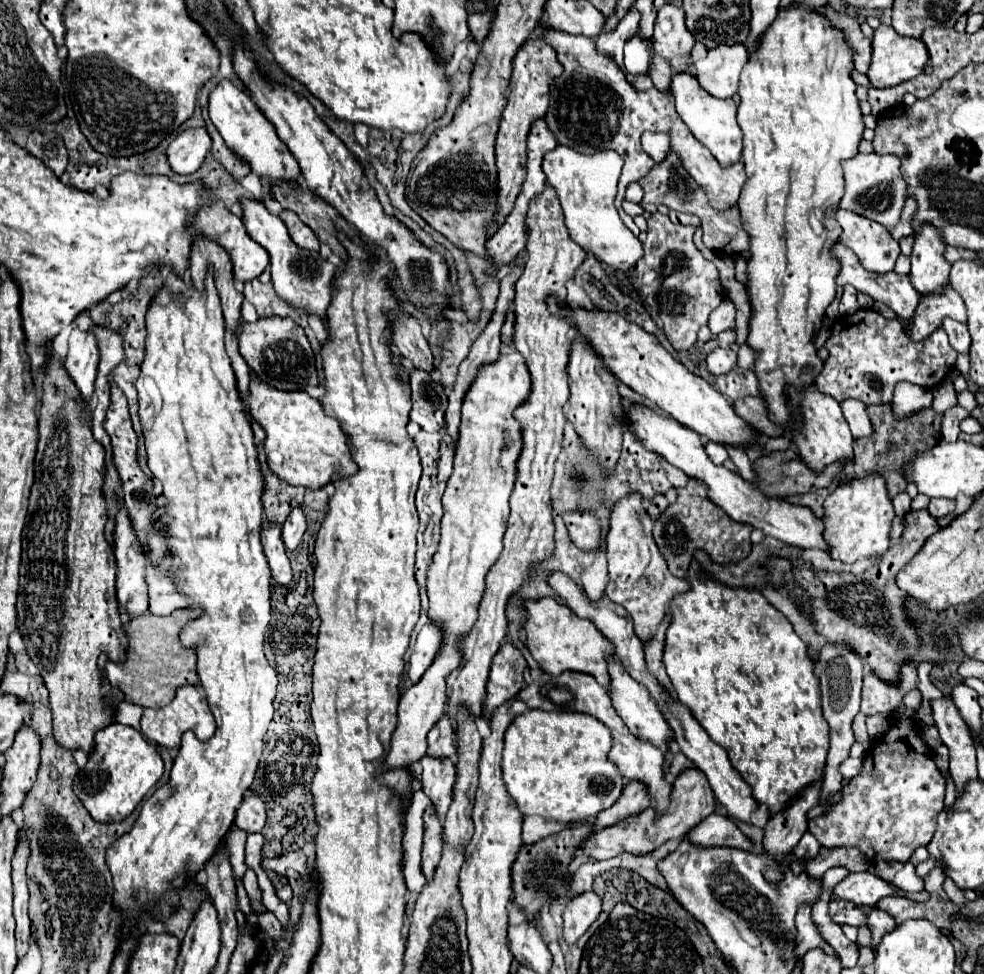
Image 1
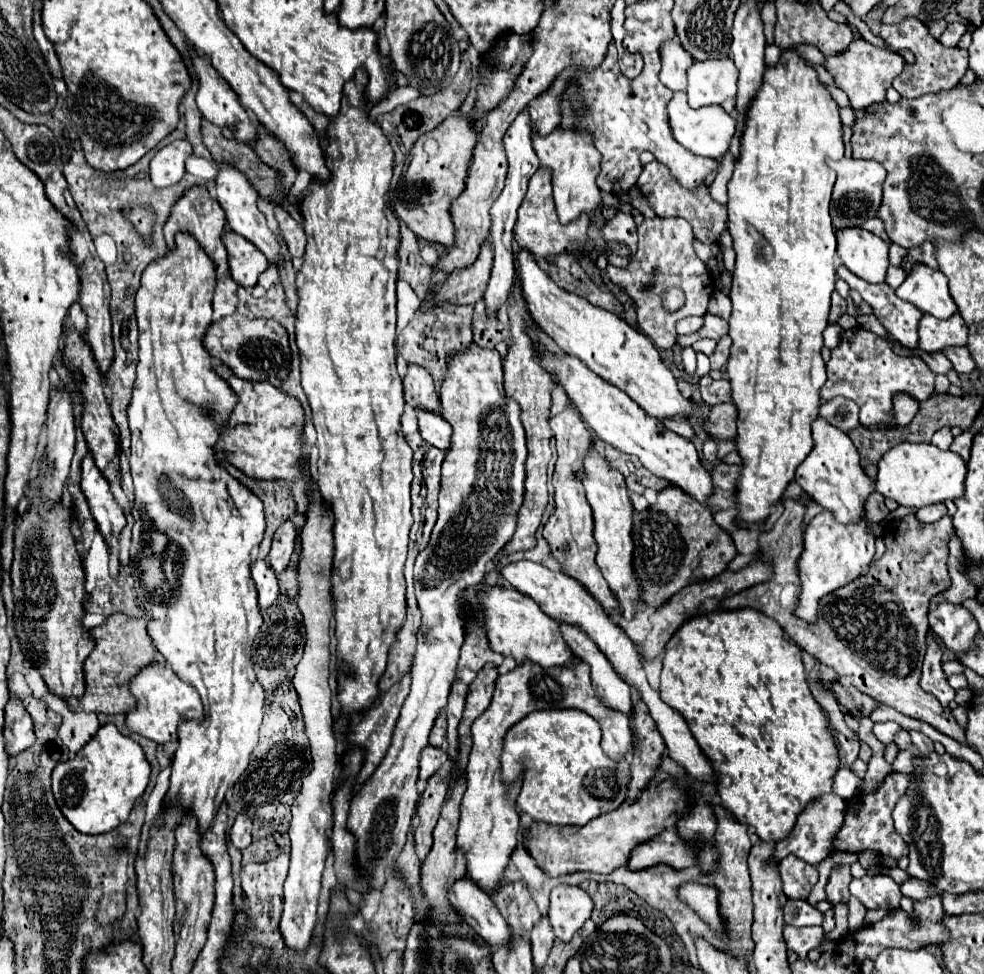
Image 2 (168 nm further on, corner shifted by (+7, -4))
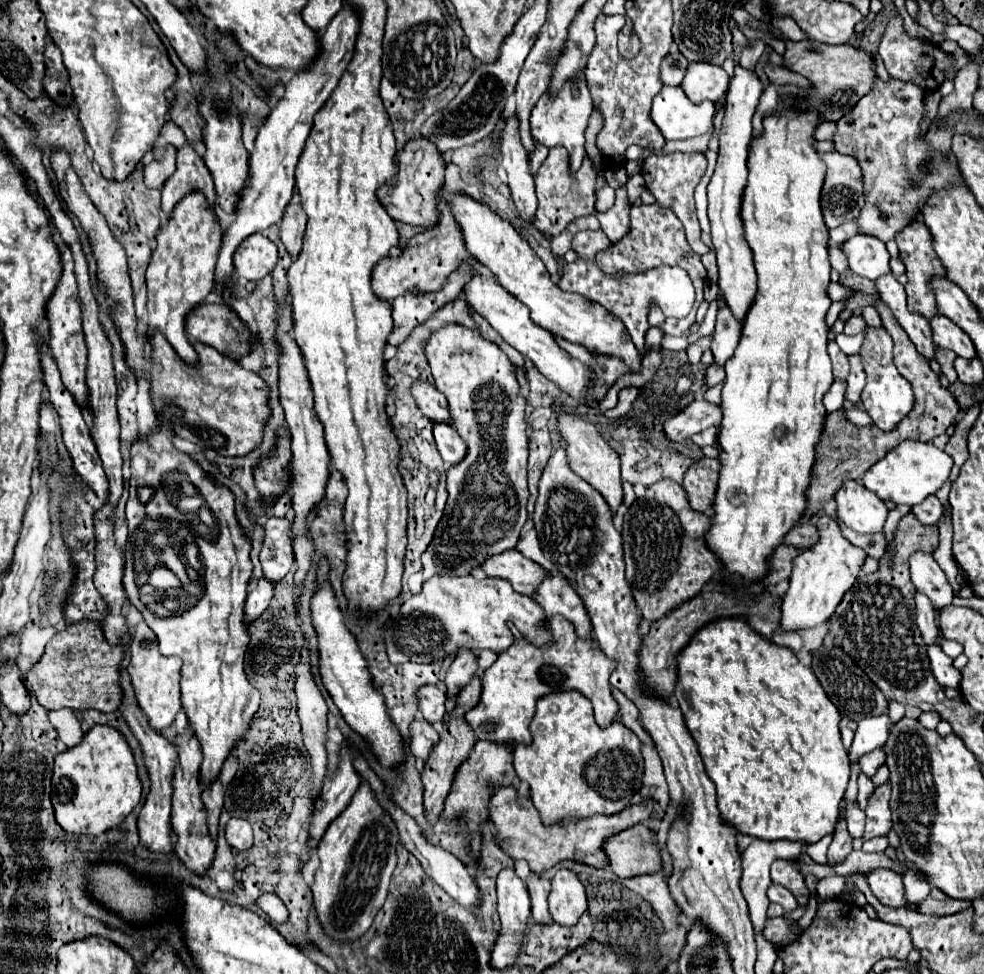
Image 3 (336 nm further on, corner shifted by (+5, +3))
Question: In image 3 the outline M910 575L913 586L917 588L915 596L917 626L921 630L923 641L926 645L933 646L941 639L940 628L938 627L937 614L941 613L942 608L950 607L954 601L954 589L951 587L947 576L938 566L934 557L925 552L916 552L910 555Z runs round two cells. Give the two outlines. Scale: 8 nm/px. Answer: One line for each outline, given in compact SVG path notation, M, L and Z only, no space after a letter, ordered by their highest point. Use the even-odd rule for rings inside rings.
M916 552L910 555L909 563L913 586L931 600L936 614L941 613L942 608L950 607L956 594L934 557Z
M916 592L915 604L917 626L921 630L923 641L926 645L933 646L941 639L935 608L923 593Z

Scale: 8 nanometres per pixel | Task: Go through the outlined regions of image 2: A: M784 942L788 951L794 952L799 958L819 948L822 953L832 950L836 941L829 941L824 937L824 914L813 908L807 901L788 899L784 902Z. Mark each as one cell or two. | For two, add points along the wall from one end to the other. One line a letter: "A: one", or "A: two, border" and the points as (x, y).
A: two, border (784, 925), (788, 923), (795, 926), (821, 926)

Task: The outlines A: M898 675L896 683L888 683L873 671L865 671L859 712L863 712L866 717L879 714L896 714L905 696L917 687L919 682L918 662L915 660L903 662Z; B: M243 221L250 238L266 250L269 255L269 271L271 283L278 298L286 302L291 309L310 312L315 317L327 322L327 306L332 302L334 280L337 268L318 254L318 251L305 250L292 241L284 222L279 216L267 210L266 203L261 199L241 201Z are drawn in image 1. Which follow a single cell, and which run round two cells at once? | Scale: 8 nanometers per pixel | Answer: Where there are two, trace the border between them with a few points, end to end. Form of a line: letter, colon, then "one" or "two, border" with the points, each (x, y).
A: one
B: one

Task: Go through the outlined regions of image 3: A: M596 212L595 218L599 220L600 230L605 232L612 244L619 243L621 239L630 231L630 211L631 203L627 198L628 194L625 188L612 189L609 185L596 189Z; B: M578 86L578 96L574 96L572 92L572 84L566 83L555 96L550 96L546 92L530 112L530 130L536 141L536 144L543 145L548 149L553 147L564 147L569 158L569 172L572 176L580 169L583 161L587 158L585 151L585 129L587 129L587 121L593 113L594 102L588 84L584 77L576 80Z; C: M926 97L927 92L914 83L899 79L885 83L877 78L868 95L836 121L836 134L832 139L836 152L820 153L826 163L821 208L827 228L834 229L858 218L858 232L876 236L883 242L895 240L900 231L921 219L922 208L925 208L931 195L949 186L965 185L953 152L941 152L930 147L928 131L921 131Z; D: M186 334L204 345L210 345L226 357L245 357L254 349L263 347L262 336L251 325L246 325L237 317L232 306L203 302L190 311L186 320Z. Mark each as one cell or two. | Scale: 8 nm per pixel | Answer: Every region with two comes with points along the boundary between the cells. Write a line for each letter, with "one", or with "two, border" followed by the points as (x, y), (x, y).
A: two, border (615, 190), (613, 204), (606, 210), (596, 212)
B: one
C: two, border (836, 152), (853, 155), (859, 161), (865, 202), (860, 209), (858, 217)
D: one

